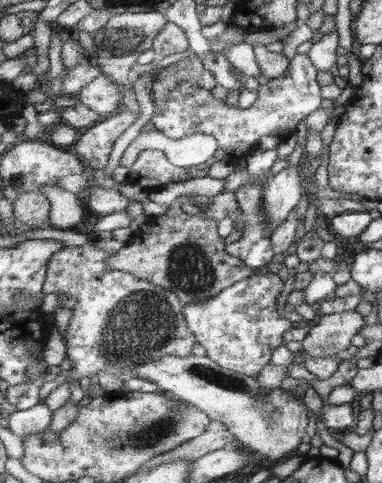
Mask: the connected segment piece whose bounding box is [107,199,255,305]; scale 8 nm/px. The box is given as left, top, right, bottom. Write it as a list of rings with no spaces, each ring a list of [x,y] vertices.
[[[176,199],[164,214],[148,215],[141,228],[142,238],[134,238],[118,252],[108,254],[110,270],[128,272],[140,280],[162,286],[175,293],[184,305],[214,299],[220,292],[254,274],[254,268],[227,252],[226,239],[218,235],[217,222],[184,208],[180,199]]]

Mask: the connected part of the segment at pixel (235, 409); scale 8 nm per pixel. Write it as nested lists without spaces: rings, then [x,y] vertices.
[[[162,356],[160,360],[138,362],[128,367],[132,367],[128,376],[155,382],[161,392],[202,409],[211,420],[225,424],[239,440],[240,446],[250,452],[260,452],[272,462],[281,463],[288,452],[298,448],[310,422],[308,408],[300,398],[294,398],[296,394],[281,387],[262,389],[256,377],[228,370],[208,356]]]

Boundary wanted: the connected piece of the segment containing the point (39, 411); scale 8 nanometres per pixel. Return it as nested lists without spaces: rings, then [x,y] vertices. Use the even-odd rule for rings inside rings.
[[[40,402],[28,410],[15,411],[7,415],[7,418],[10,430],[14,430],[15,434],[24,440],[30,434],[48,430],[52,420],[52,408]]]

